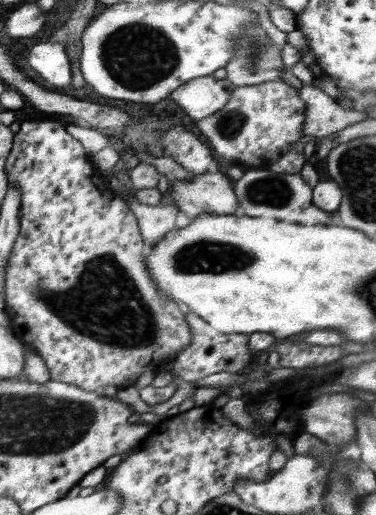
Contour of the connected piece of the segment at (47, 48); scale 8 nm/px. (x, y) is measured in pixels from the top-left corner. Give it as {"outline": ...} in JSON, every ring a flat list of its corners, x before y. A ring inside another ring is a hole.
{"outline":[[47,40,33,46,27,62,35,70,32,75,36,79,43,77,47,89,65,91,71,87,72,77,68,58,61,42]]}

